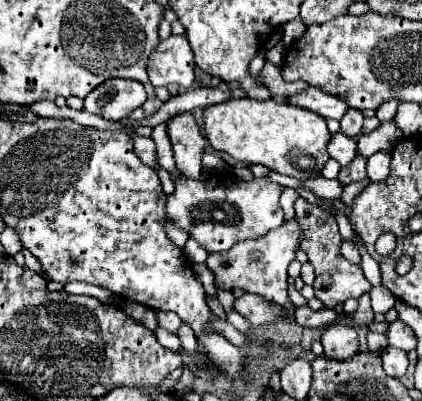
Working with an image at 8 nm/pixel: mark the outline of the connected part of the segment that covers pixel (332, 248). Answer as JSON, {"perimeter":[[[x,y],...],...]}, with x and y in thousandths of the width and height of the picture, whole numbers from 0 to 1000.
{"perimeter":[[[716,491],[697,506],[701,516],[701,541],[711,551],[711,566],[720,576],[720,596],[716,596],[716,626],[725,621],[730,651],[739,656],[744,676],[749,676],[749,701],[744,701],[744,731],[749,741],[782,771],[796,766],[796,756],[820,751],[825,741],[858,741],[863,731],[872,731],[882,721],[882,706],[863,691],[858,671],[848,661],[825,656],[810,631],[806,631],[806,611],[810,611],[810,591],[801,581],[801,556],[791,546],[791,536],[773,531],[768,521],[720,501]]]}

